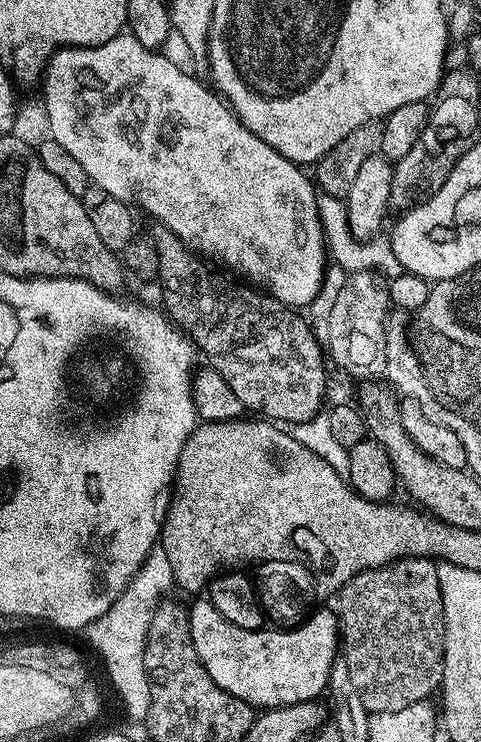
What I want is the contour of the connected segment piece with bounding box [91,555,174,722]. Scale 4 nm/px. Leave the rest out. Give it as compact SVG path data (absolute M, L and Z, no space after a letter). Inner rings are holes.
M161 555L158 560L160 568L145 566L136 573L136 576L126 586L123 599L112 612L108 613L100 624L92 627L91 636L95 644L104 652L105 663L103 671L108 672L108 680L116 687L124 708L132 720L147 721L150 710L150 682L144 665L146 654L146 634L150 630L152 615L156 612L157 604L161 603L164 591L173 587L174 581L170 562ZM161 595L161 596L160 596Z

